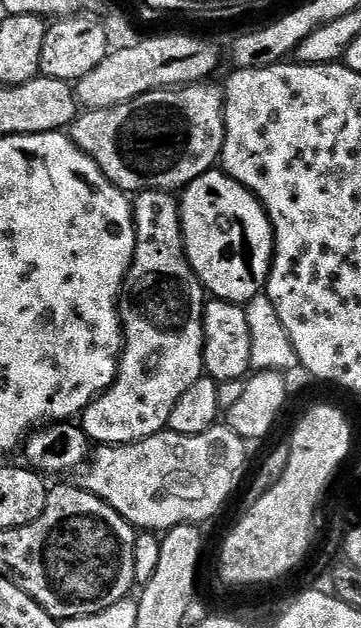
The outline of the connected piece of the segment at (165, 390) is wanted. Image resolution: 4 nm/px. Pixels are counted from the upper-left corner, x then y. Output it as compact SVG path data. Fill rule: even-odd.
M142 190L132 199L133 223L137 243L133 263L121 285L119 309L123 327L123 349L117 363L117 378L79 415L90 443L122 446L155 436L166 429L175 403L205 369L205 303L207 291L191 268L181 235L181 207L178 199L167 190Z

